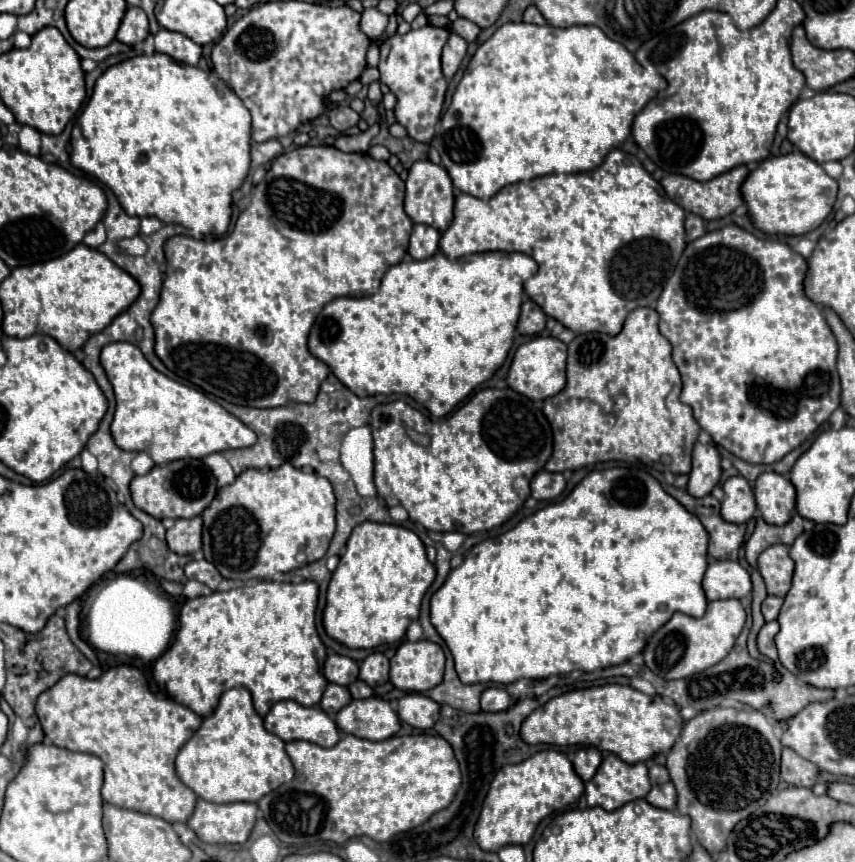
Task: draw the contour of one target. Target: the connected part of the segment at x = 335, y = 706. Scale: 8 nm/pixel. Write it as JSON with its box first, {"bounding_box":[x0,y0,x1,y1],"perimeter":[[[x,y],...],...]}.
{"bounding_box":[320,684,352,718],"perimeter":[[[328,684],[328,688],[324,690],[320,708],[326,710],[326,714],[330,714],[330,718],[334,718],[338,714],[340,708],[344,708],[348,702],[352,700],[350,692],[346,686],[338,686],[338,684]]]}

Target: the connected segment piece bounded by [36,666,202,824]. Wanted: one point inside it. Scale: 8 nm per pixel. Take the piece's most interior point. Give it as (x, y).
(115, 717)

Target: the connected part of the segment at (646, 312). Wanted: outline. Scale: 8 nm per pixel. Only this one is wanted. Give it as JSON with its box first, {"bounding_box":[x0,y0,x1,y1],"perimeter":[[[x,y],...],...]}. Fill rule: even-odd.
{"bounding_box":[544,308,700,474],"perimeter":[[[636,308],[634,312],[628,314],[626,324],[622,328],[622,332],[618,336],[610,336],[610,334],[600,334],[600,332],[592,332],[592,334],[580,334],[576,336],[570,344],[568,344],[568,368],[566,368],[566,376],[568,376],[568,384],[566,388],[548,398],[544,402],[544,414],[554,430],[554,452],[550,456],[550,462],[546,462],[546,470],[548,472],[564,472],[564,470],[576,470],[582,466],[594,465],[597,462],[642,462],[648,464],[660,472],[670,470],[672,474],[688,474],[690,472],[690,456],[692,456],[692,448],[694,442],[698,440],[700,434],[700,426],[692,416],[690,406],[680,402],[680,392],[682,392],[682,380],[680,380],[680,372],[672,360],[672,346],[670,342],[658,332],[658,312],[654,308]]]}

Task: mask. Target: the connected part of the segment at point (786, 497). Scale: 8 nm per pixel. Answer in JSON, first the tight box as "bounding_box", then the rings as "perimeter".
{"bounding_box":[754,472,796,526],"perimeter":[[[776,472],[760,474],[754,482],[754,496],[762,518],[774,526],[790,522],[796,510],[796,490],[792,482]]]}

